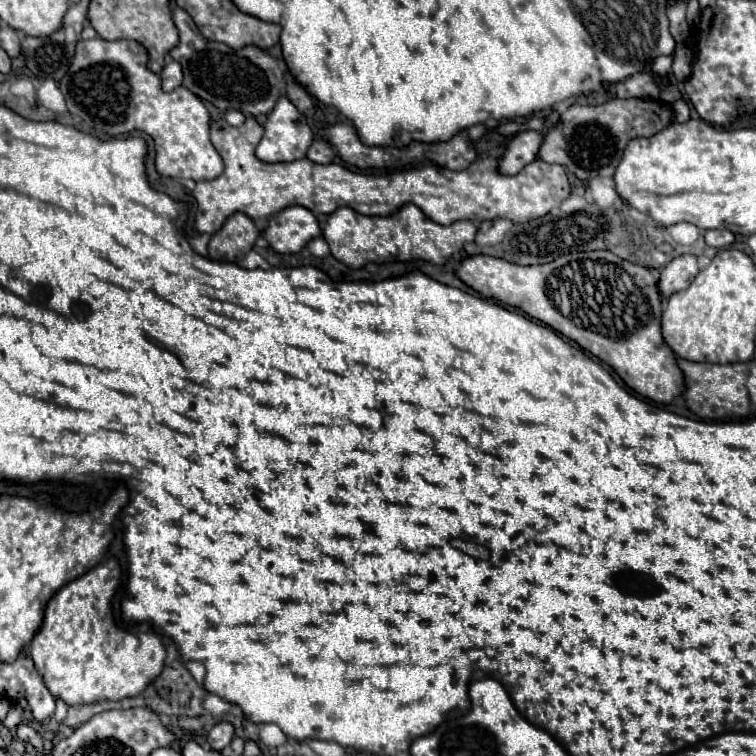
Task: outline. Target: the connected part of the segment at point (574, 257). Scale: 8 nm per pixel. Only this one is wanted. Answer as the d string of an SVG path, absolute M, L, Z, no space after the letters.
M593 250L589 254L563 254L553 262L541 266L517 266L495 256L469 256L461 260L455 270L467 286L477 290L481 296L501 300L509 306L517 306L529 316L545 322L553 330L577 342L583 350L595 354L601 362L609 364L621 380L637 394L669 404L675 396L683 392L683 372L675 364L673 350L665 344L661 336L661 298L655 286L655 276L651 270L631 264L609 250Z

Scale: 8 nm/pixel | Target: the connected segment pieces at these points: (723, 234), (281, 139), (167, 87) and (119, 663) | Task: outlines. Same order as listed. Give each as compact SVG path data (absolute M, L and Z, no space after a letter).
M721 228L721 230L707 230L705 232L705 242L709 246L713 246L713 248L725 248L725 246L733 244L733 240L735 240L733 232L725 230L725 228Z
M287 98L277 100L263 130L255 156L271 164L305 158L307 148L313 142L313 132L305 116Z
M167 60L161 70L161 86L165 92L171 92L181 84L181 64L175 60Z
M109 558L87 574L75 578L73 582L65 584L61 590L53 594L53 598L45 606L43 624L37 630L35 638L31 640L29 654L43 674L45 686L55 698L65 700L67 704L89 704L97 700L123 700L143 692L143 688L161 674L165 666L166 649L162 636L152 630L142 633L133 633L123 630L115 622L113 614L113 594L121 580L121 566L117 558Z

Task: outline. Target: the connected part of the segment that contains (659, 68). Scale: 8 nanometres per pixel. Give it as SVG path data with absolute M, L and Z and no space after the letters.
M675 54L655 58L655 62L653 62L653 72L657 72L657 74L665 74L665 72L669 72L671 66L673 66L673 60L675 60Z

